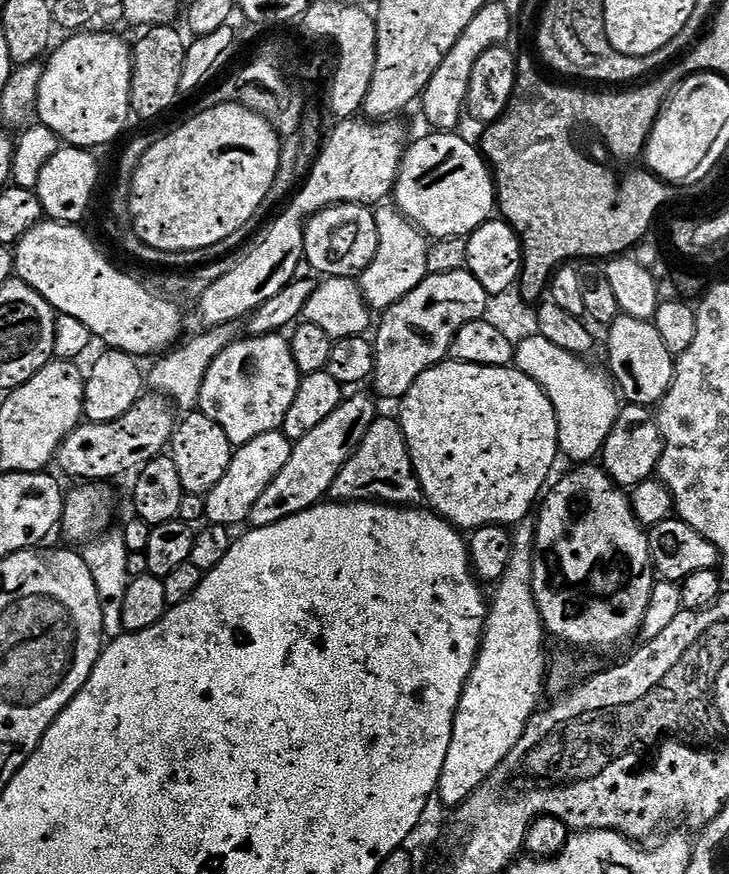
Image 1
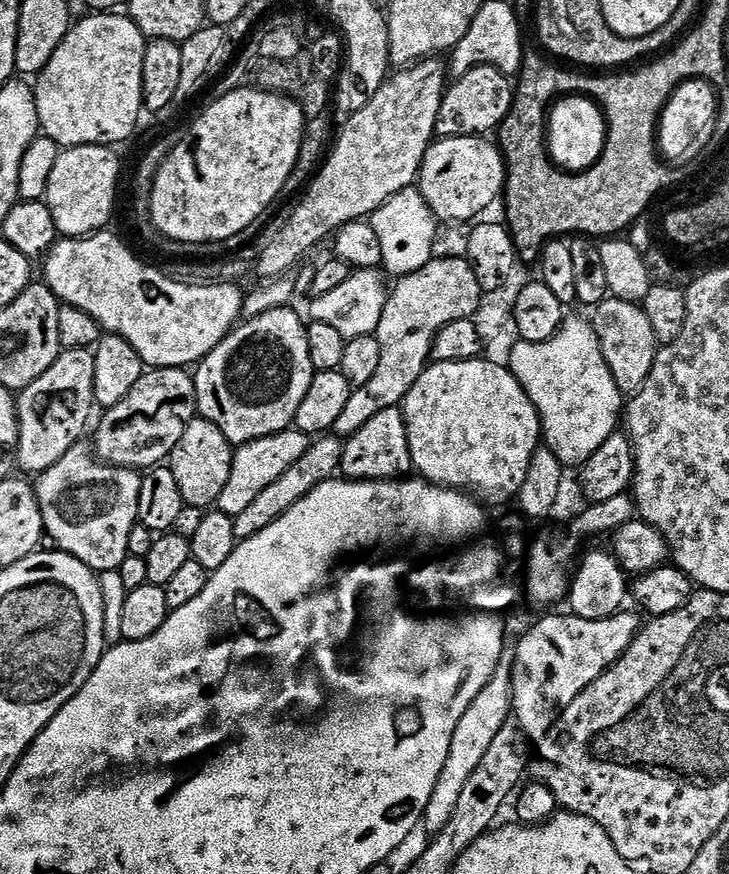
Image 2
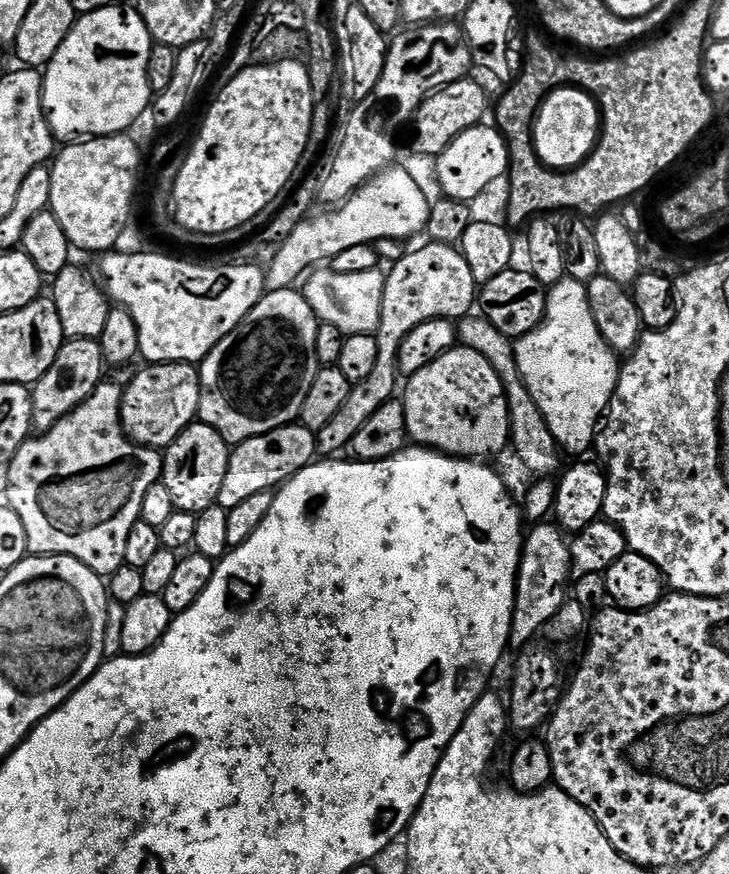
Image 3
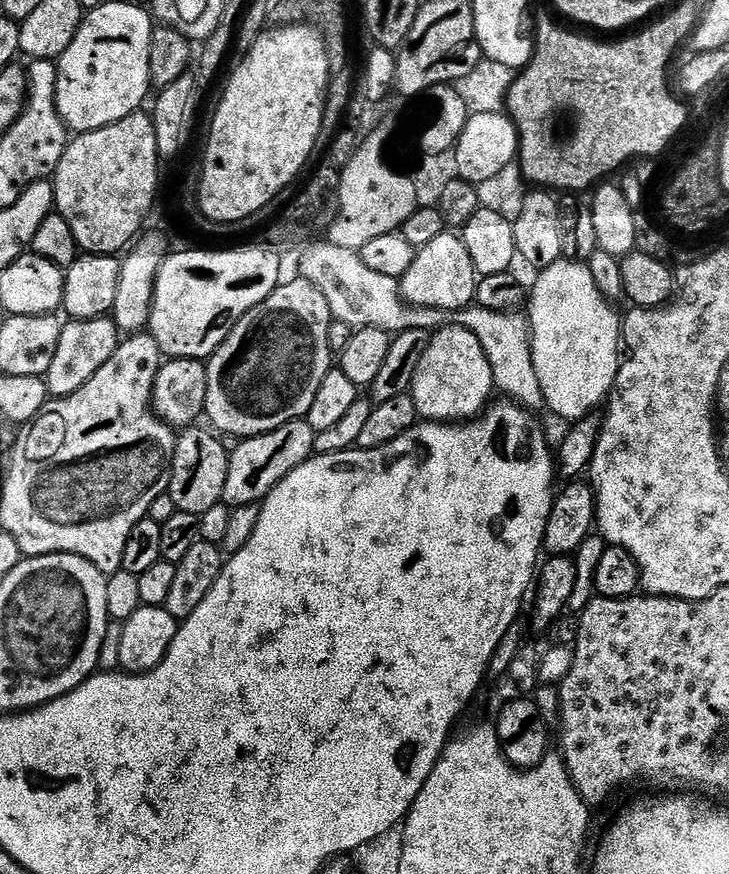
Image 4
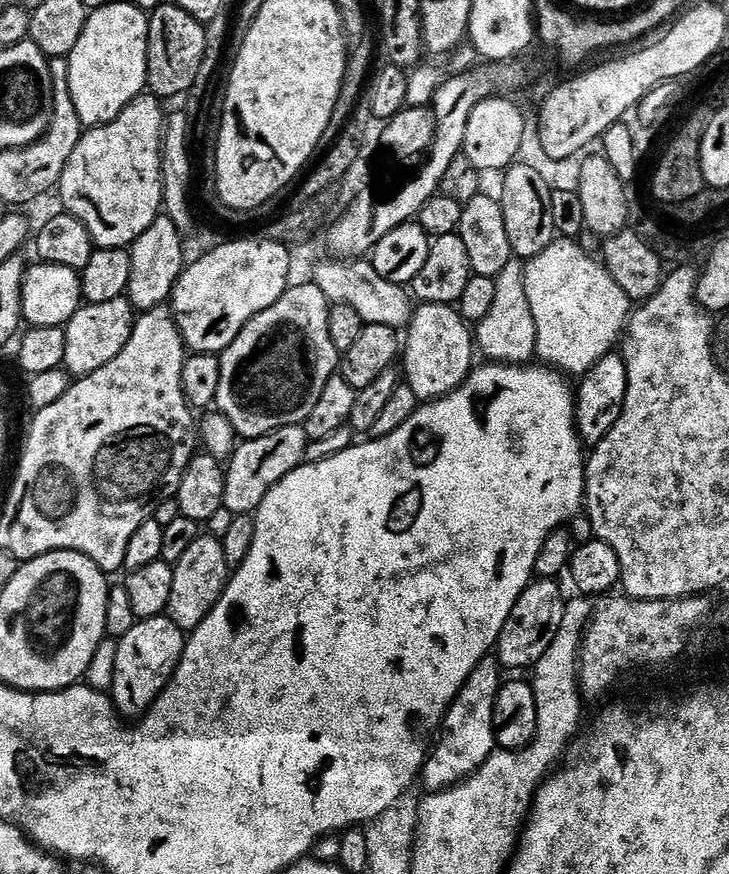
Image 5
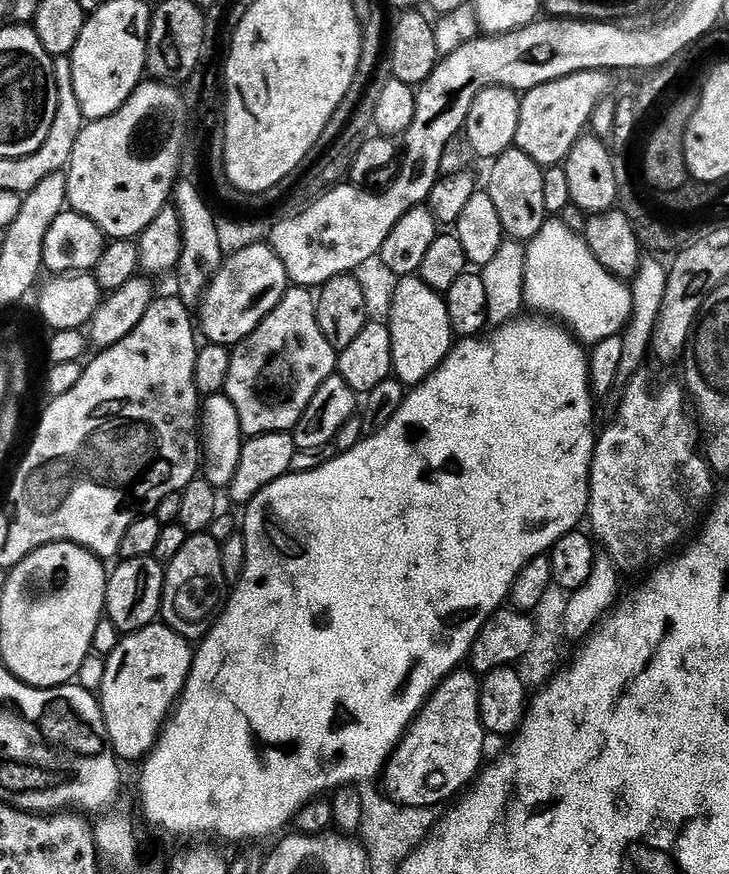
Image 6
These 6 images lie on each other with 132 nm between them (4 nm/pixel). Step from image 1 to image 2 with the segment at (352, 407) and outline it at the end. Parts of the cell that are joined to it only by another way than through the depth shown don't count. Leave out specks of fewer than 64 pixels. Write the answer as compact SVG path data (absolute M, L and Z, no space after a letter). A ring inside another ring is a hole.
M324 434L313 439L306 454L302 454L302 458L298 458L298 462L294 462L294 466L290 466L286 474L280 475L275 482L270 482L270 486L266 486L266 490L262 490L262 494L258 494L258 498L254 498L254 502L250 502L250 506L246 506L242 514L234 517L234 534L237 541L248 540L254 534L266 530L270 522L278 522L278 518L282 518L282 514L286 514L286 510L290 510L290 506L304 498L314 486L323 480L333 479L340 472L343 449L344 440L335 434Z

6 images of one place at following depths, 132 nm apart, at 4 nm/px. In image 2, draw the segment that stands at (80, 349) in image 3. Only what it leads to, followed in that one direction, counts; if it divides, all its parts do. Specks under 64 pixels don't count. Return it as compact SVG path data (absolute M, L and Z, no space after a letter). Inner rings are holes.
M71 348L61 351L59 358L17 397L19 414L19 450L17 467L40 475L81 441L81 436L94 409L94 356L89 349Z

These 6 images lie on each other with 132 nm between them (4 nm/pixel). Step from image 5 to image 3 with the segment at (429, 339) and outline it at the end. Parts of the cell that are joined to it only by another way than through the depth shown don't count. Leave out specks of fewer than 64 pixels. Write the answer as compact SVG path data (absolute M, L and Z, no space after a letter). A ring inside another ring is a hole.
M457 346L407 377L402 388L408 439L417 445L469 460L492 458L510 444L508 399L500 375L482 354Z

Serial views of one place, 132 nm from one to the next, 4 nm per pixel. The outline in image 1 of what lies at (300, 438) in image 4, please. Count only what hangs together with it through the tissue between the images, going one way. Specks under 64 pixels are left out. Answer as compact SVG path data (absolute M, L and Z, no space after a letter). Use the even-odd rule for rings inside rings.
M277 430L270 434L262 434L250 442L239 445L232 453L232 461L222 474L222 482L210 490L205 502L205 517L208 524L244 524L247 521L250 510L254 510L254 502L262 498L262 490L274 482L274 478L290 462L293 441L284 435L283 431Z

